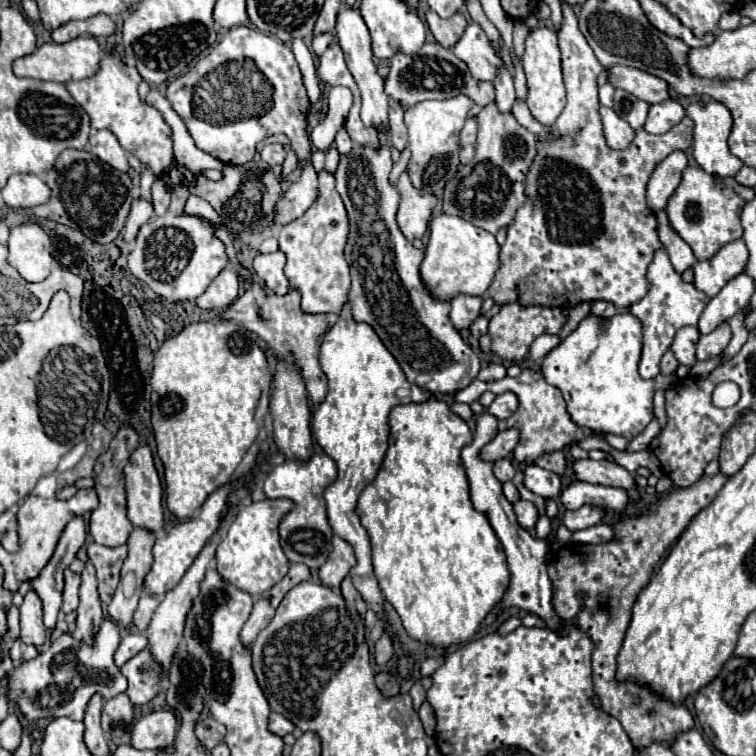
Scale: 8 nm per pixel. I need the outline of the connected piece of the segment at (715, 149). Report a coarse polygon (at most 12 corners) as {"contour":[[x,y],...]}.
{"contour":[[716,100],[686,108],[694,158],[708,174],[734,176],[730,110]]}

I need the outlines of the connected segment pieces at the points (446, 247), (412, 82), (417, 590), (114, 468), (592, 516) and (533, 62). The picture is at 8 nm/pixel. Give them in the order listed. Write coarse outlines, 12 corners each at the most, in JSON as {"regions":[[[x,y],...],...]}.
{"regions":[[[440,214],[420,264],[440,302],[482,296],[500,268],[490,232]],[[440,44],[390,58],[386,94],[412,106],[460,92],[494,102],[494,84],[474,80]],[[394,406],[356,514],[406,632],[472,638],[510,586],[468,424]],[[122,426],[94,466],[100,506],[90,516],[96,544],[120,546],[126,518],[124,466],[140,446]],[[596,506],[566,510],[558,524],[570,532],[596,526],[604,510]],[[534,28],[522,58],[528,108],[554,124],[566,104],[556,32]]]}

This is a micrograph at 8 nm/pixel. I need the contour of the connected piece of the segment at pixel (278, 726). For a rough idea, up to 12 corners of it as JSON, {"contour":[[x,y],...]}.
{"contour":[[270,712],[268,730],[286,736],[294,724],[278,712]]}

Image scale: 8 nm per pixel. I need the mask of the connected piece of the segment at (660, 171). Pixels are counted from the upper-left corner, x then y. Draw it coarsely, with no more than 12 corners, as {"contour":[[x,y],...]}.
{"contour":[[684,152],[662,160],[650,180],[646,200],[652,212],[666,208],[682,182]]}

